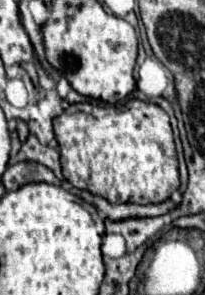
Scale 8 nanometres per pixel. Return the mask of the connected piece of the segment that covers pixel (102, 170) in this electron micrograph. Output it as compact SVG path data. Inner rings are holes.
M129 99L125 103L108 105L105 102L83 101L69 105L55 121L55 139L61 151L61 167L63 177L77 187L89 193L95 193L109 203L163 203L171 197L173 191L179 189L179 169L177 169L177 153L173 143L173 131L169 123L169 115L155 103Z

